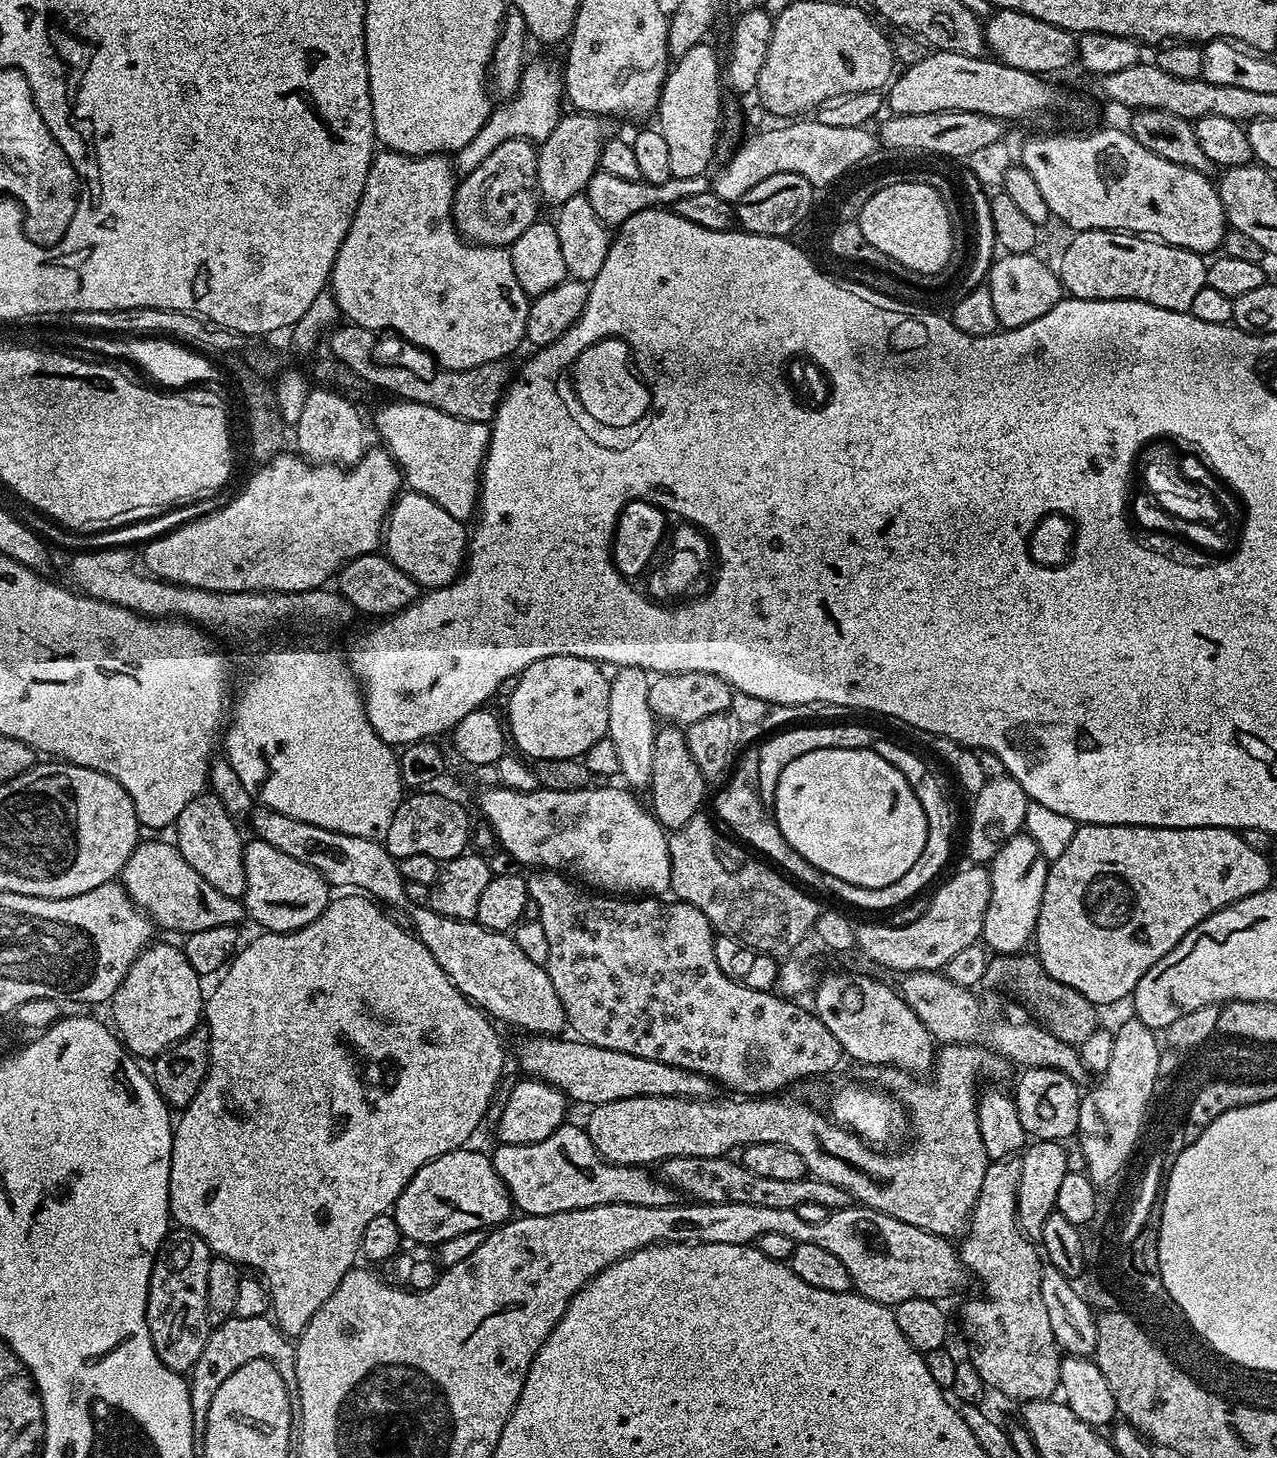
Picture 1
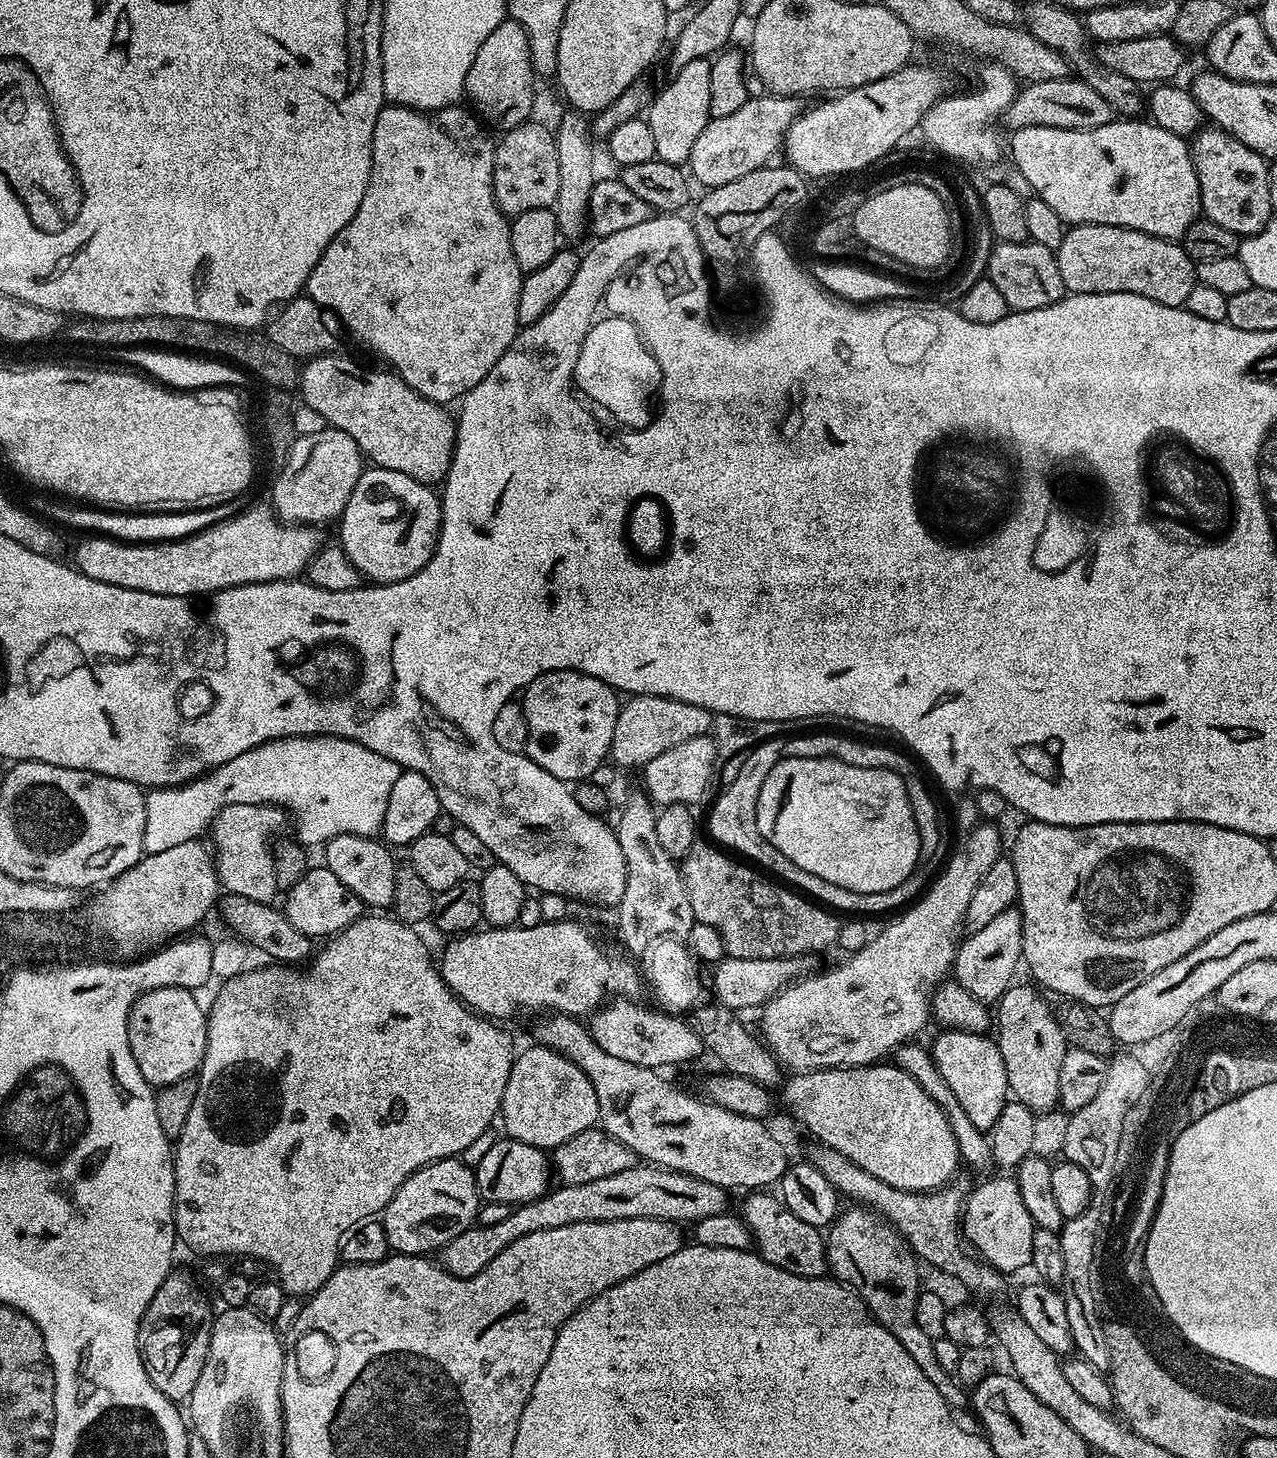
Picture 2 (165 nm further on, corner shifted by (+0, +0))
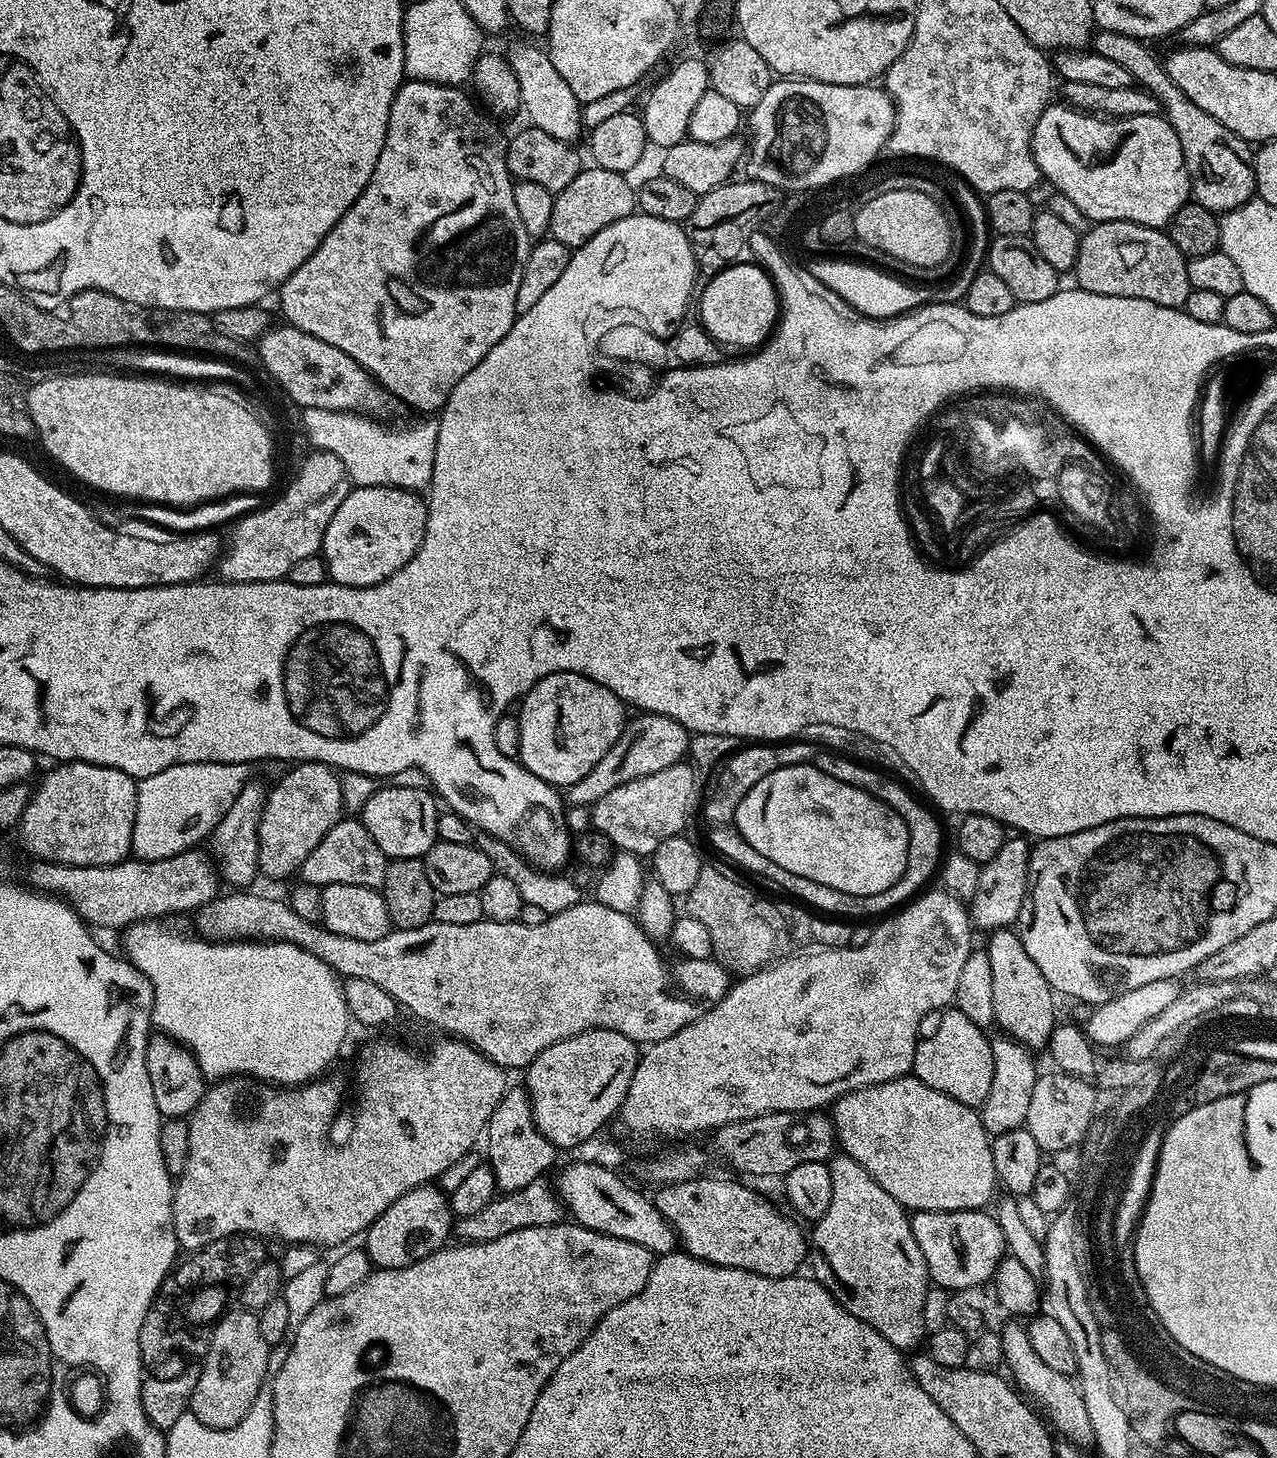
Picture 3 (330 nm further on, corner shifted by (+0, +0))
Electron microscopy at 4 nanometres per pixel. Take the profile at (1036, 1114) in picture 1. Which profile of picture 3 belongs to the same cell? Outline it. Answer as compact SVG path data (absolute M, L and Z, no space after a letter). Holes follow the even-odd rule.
M997 928L987 937L990 974L994 981L994 1024L1003 1035L1011 1036L1029 1050L1047 1049L1048 1039L1056 1029L1056 1000L1050 982L1020 941L1019 931Z

